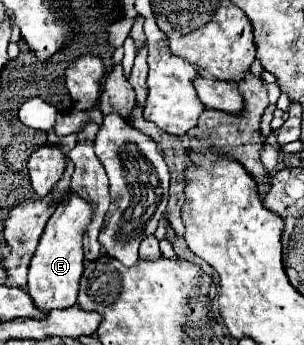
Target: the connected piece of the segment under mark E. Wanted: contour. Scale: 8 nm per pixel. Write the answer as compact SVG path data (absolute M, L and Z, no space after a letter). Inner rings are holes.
M71 192L69 198L55 210L49 218L45 232L39 240L39 246L29 264L29 282L27 294L33 298L33 304L49 312L53 308L69 308L77 302L79 280L83 274L83 232L93 218L93 208L79 194Z

